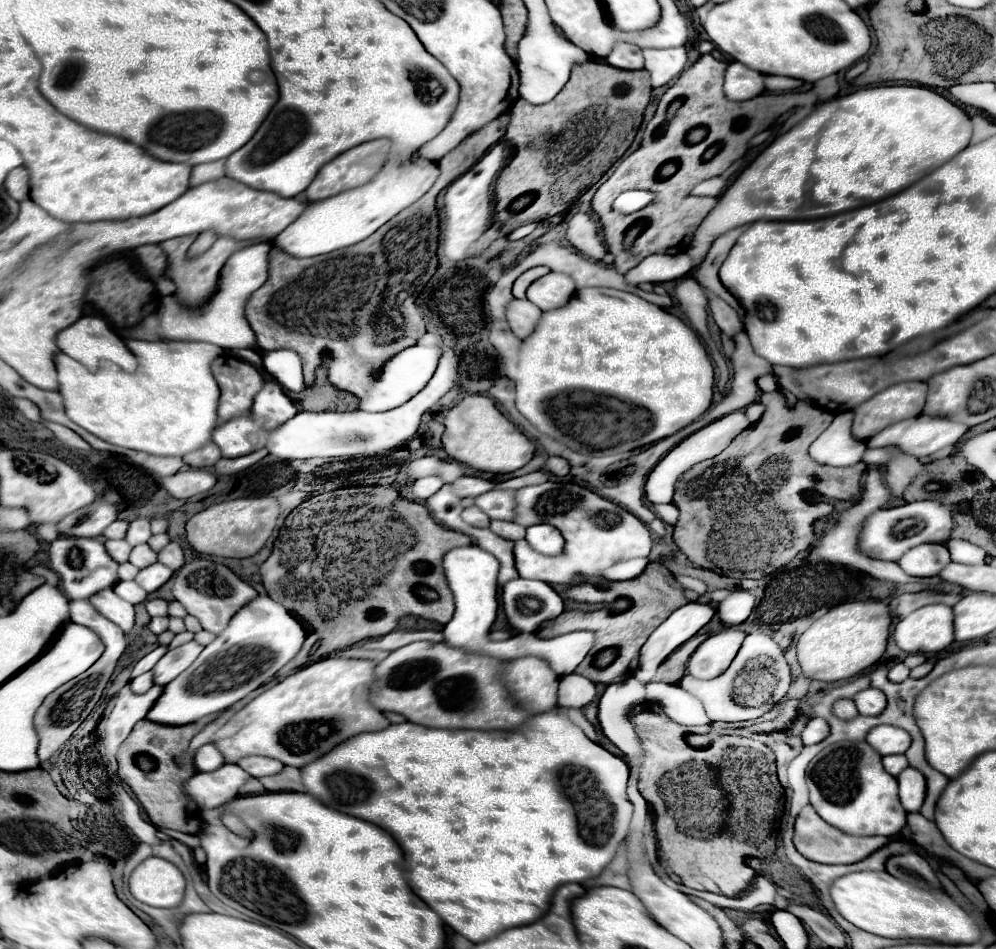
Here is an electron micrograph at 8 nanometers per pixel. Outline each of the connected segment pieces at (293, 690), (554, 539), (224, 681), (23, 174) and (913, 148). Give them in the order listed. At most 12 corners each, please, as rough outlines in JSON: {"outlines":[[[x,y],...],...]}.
{"outlines":[[[317,660],[219,728],[227,764],[301,768],[389,726],[375,662]],[[529,526],[525,540],[545,556],[557,556],[565,540],[553,526]],[[279,602],[241,608],[147,718],[183,726],[277,674],[305,630]],[[15,168],[5,188],[15,200],[29,200],[29,172]],[[863,88],[773,140],[687,250],[757,220],[883,200],[951,160],[969,116]]]}

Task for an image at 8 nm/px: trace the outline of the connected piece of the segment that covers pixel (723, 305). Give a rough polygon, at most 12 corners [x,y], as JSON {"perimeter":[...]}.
{"perimeter":[[715,294],[705,296],[713,320],[723,334],[735,336],[743,330],[737,312]]}

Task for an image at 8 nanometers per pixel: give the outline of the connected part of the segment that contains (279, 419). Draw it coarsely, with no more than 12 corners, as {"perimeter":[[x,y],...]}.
{"perimeter":[[265,380],[249,416],[213,430],[223,458],[263,448],[267,432],[297,414]]}

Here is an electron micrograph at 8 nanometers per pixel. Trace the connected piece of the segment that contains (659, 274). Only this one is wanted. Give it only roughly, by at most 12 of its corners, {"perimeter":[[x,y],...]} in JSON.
{"perimeter":[[653,254],[625,274],[629,284],[685,276],[685,254]]}

